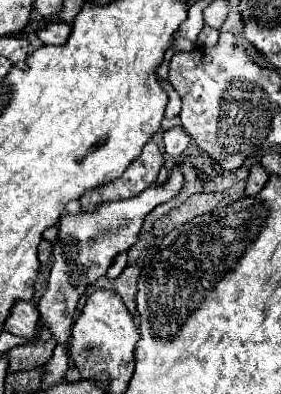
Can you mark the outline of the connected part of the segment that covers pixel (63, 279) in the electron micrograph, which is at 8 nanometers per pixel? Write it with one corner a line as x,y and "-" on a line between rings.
172,166
168,182
162,186
148,188
148,192
140,192
138,196
128,198
128,200
106,202
94,212
82,212
78,216
60,218
60,232
58,232
58,240
54,244
54,264
50,270
48,288
36,306
40,312
38,324
48,328
58,344
62,344
64,340
68,342
68,338
70,338
76,304
78,304
80,296
84,294
86,286
92,284
94,280
98,280
100,276
104,276
108,266
112,264
114,256
128,250
138,240
144,216
158,204
176,196
182,188
182,182
184,182
184,178
182,178
180,166

